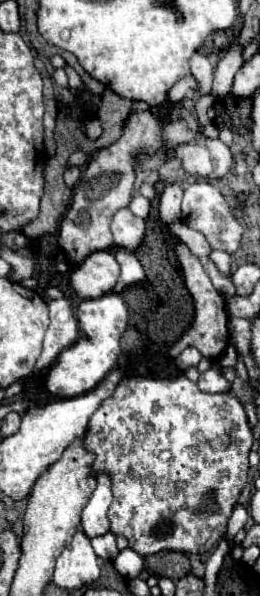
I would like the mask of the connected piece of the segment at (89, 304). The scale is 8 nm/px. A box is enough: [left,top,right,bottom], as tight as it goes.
[46,293,128,397]

